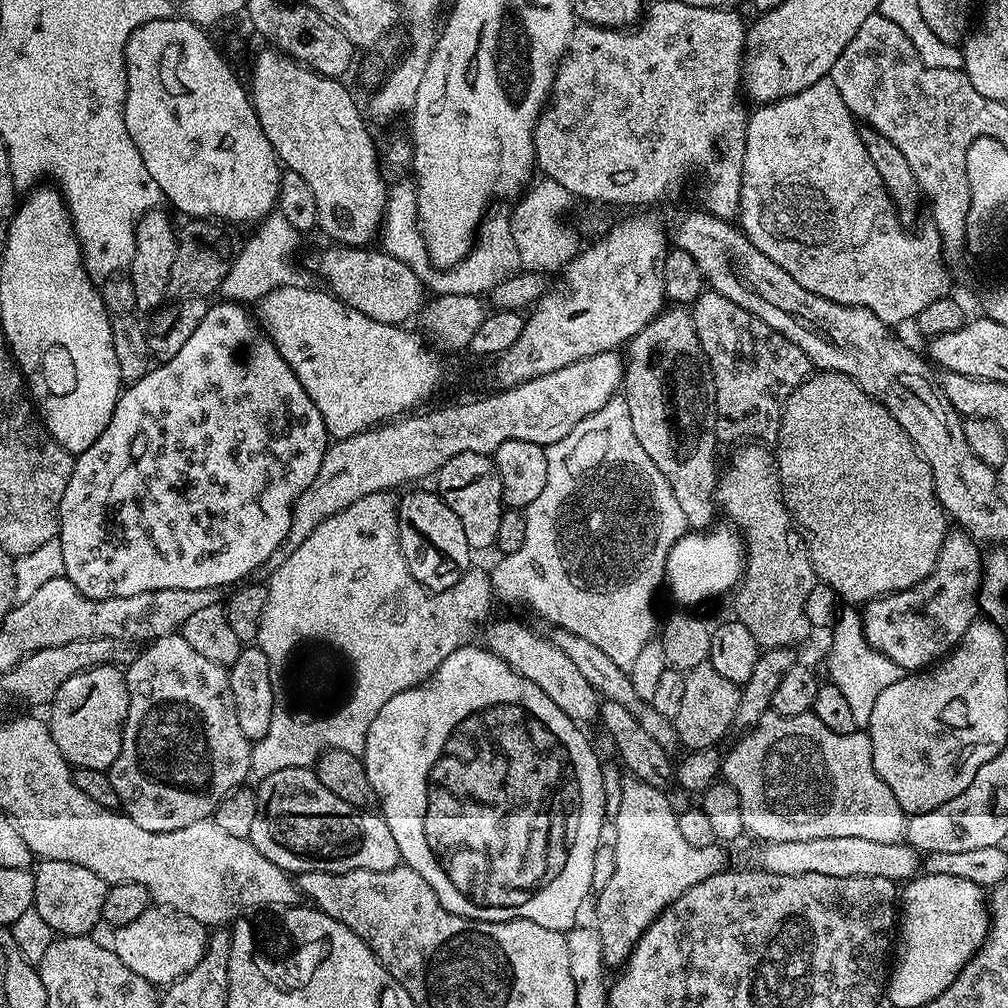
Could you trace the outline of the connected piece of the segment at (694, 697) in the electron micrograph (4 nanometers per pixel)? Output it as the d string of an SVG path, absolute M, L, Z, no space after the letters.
M703 664L702 666L694 666L694 670L690 670L686 673L686 691L684 691L684 695L682 697L682 702L678 706L678 714L676 715L676 719L674 721L674 727L676 730L676 739L682 745L685 744L685 749L695 750L697 748L714 748L717 747L721 742L720 739L723 738L724 735L727 734L728 731L733 731L734 725L736 723L736 715L738 714L738 702L740 701L740 690L741 685L735 684L734 682L730 682L730 678L726 678L722 674L718 674L718 670L714 670L714 666L712 664Z

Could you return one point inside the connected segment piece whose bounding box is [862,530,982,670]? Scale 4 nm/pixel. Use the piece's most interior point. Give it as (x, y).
(917, 627)

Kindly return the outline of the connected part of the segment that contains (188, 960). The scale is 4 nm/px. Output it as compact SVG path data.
M150 906L146 914L134 918L130 926L122 926L111 933L110 947L113 952L134 970L142 974L153 986L167 986L182 978L202 958L208 949L209 929L202 922L189 916L179 915L160 906Z

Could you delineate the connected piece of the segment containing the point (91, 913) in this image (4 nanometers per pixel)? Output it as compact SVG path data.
M40 860L34 871L34 907L53 933L62 936L86 936L93 931L91 928L95 924L101 923L102 902L106 902L110 885L98 878L94 870L86 870L86 866L78 866L69 860Z

